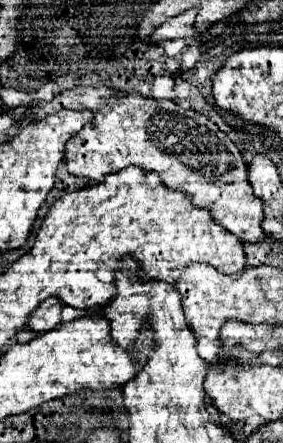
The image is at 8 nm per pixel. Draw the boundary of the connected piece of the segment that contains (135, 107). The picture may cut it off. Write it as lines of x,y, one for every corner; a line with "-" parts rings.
77,86
63,90
51,102
31,102
27,112
32,121
39,121
61,108
95,112
93,120
65,146
69,174
99,182
105,174
115,174
131,164
147,172
153,170
167,188
187,194
195,208
209,210
211,218
237,238
245,242
261,242
267,238
261,228
263,202
255,198
249,186
241,152
223,132
217,134
217,126
209,126
209,118
203,120
199,112
187,110
173,100
119,94
109,86

